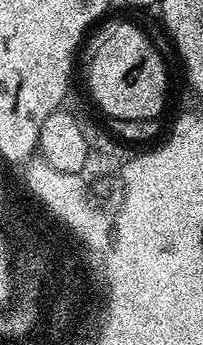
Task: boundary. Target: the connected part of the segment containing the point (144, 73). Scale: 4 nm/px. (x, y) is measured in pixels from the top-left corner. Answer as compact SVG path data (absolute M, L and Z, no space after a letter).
M119 23L99 43L87 67L95 103L111 119L159 119L167 103L167 67L151 39L131 23Z

